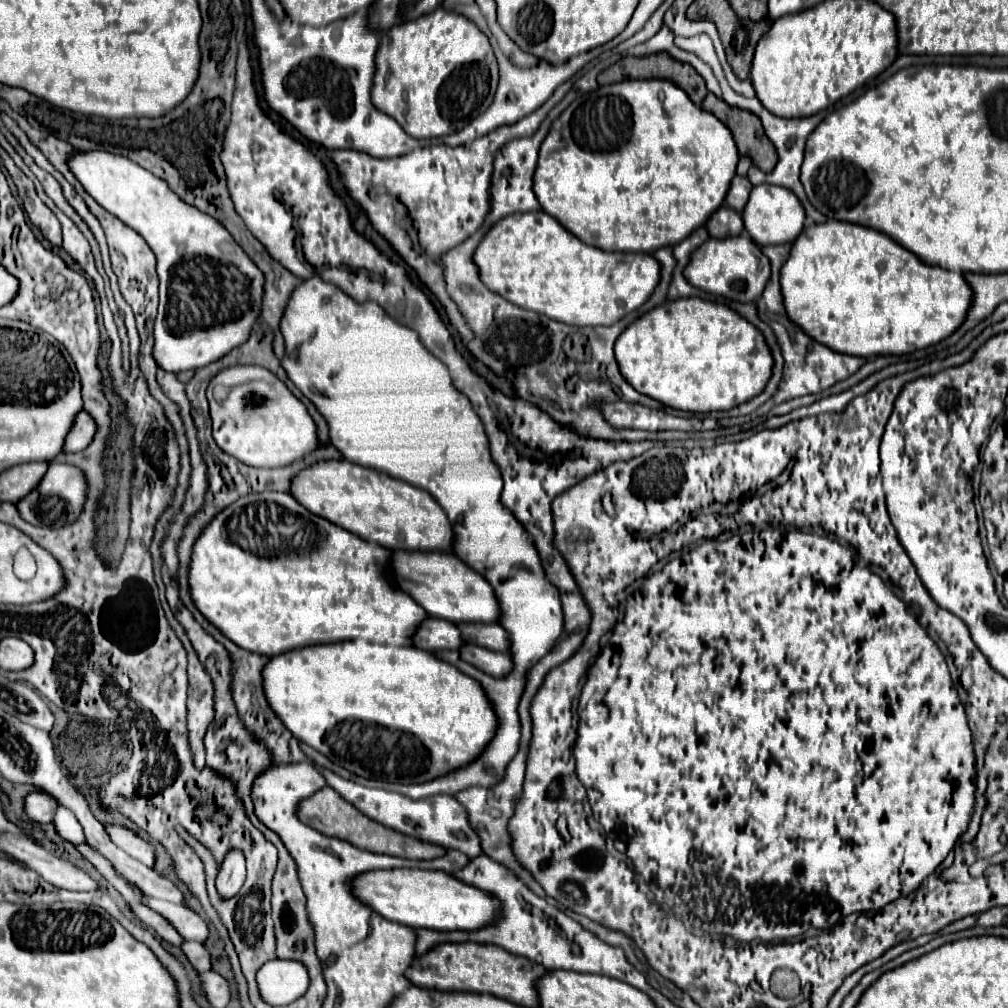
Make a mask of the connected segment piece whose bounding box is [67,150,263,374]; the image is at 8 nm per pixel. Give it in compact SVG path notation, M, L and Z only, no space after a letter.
M91 150L75 152L67 158L67 166L73 176L81 182L85 192L95 198L107 212L115 214L119 220L127 222L135 232L139 232L157 256L159 286L159 314L155 320L155 344L153 358L165 372L185 372L203 368L221 356L225 356L235 346L247 342L251 324L259 316L259 302L263 296L263 274L259 268L247 260L247 254L235 244L233 236L207 214L183 204L175 192L167 188L167 182L153 176L149 170L137 166L125 156Z

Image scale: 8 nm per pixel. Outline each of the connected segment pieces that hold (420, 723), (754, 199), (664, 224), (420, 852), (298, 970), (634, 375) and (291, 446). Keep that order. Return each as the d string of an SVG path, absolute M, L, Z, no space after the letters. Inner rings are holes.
M347 640L343 644L321 644L315 648L301 648L301 650L297 648L295 652L285 652L285 654L269 658L269 662L263 666L261 676L263 676L263 692L267 698L267 704L279 716L279 720L283 720L285 728L289 732L293 732L293 736L297 740L309 744L311 748L315 748L317 752L327 756L331 762L343 766L345 770L349 770L357 776L373 778L373 780L419 784L419 782L427 782L437 776L443 776L449 770L457 770L457 768L465 766L467 762L475 760L475 756L479 756L479 752L483 752L485 744L489 744L489 740L493 738L495 728L497 728L497 718L493 714L493 708L491 708L491 704L489 704L489 700L477 680L465 676L455 666L439 660L431 652L423 652L413 646L395 648L389 644L367 644L367 642Z
M759 184L751 190L741 218L743 218L747 234L751 236L751 240L757 246L787 244L787 242L793 242L799 236L799 232L803 230L805 210L799 204L799 200L795 200L795 196L791 196L791 192L787 192L787 188L779 188L773 184Z
M625 80L619 84L611 84L611 86L601 86L589 94L577 96L561 112L561 116L553 120L551 130L539 148L539 160L537 160L537 168L533 174L533 192L541 204L543 212L553 216L567 232L577 236L581 242L595 246L595 248L601 248L601 250L653 254L655 250L659 250L663 246L675 246L677 242L685 240L695 228L705 226L707 218L719 206L723 206L729 182L735 176L737 162L739 162L737 146L733 142L729 128L721 120L711 116L709 112L695 106L681 88L677 88L669 80Z
M325 786L321 790L317 790L311 798L307 800L301 800L299 802L299 808L297 808L297 816L303 824L309 824L311 828L319 830L321 834L325 832L327 836L335 836L335 838L341 838L361 850L369 850L369 852L375 852L375 854L389 854L389 856L399 856L399 858L411 858L411 860L433 860L433 858L439 858L443 856L445 848L441 846L435 846L435 844L429 844L429 842L423 842L419 838L413 838L413 836L405 836L397 830L391 830L371 818L367 818L365 814L361 814L359 810L355 810L353 804L345 802L333 788Z
M271 960L257 972L259 996L269 1006L285 1006L295 1002L307 990L307 970L295 960Z
M701 298L663 302L637 318L617 338L615 360L621 376L639 394L693 414L731 410L755 398L773 368L769 348L751 322L723 304Z
M229 366L217 372L207 388L213 438L223 452L247 466L277 468L309 454L317 446L315 424L307 408L287 390L287 386L259 366Z

